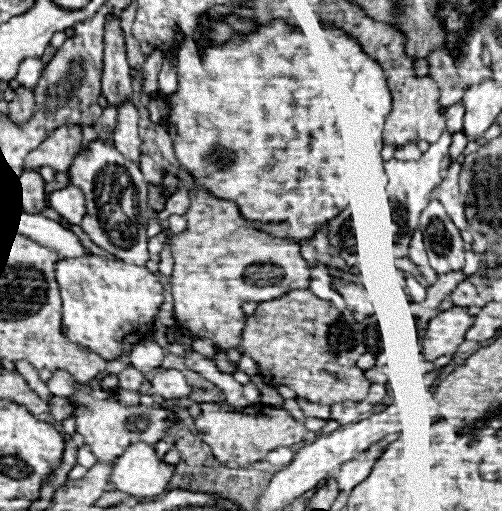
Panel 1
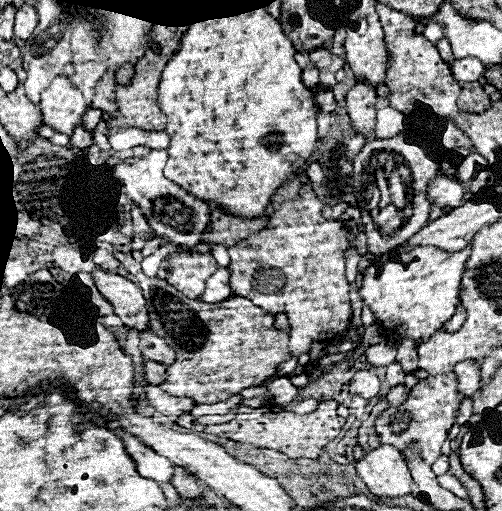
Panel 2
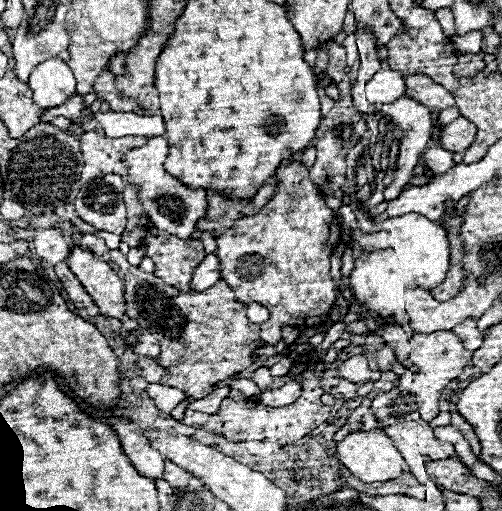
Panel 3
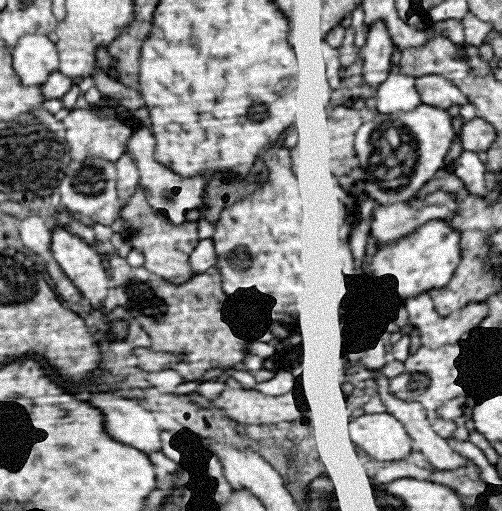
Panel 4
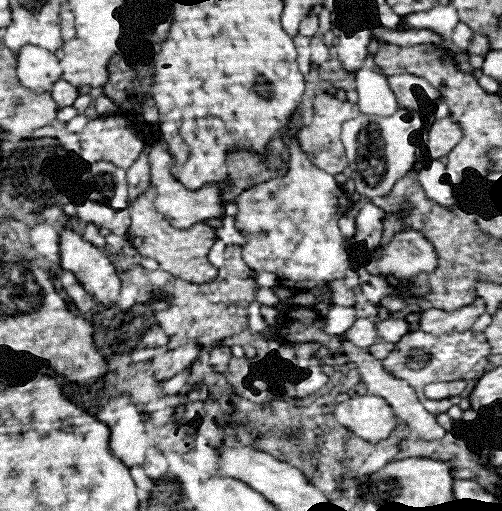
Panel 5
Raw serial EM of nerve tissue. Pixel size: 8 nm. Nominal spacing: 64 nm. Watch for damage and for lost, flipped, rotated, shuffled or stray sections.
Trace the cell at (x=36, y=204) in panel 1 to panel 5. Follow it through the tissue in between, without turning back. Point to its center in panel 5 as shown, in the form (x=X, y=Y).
(x=445, y=136)

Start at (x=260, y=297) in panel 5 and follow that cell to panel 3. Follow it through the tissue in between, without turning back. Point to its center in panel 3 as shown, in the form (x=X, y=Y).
(x=293, y=235)

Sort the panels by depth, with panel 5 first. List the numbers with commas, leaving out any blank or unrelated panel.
5, 4, 3, 2, 1

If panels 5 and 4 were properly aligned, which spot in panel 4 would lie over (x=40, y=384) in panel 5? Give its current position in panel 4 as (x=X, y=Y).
(x=28, y=365)

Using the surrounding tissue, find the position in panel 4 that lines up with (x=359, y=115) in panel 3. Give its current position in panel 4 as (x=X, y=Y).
(x=367, y=95)

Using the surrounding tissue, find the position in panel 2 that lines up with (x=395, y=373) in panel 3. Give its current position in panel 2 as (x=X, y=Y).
(x=403, y=383)

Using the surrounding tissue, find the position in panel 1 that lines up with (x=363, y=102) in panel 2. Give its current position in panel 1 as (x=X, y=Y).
(x=122, y=110)

